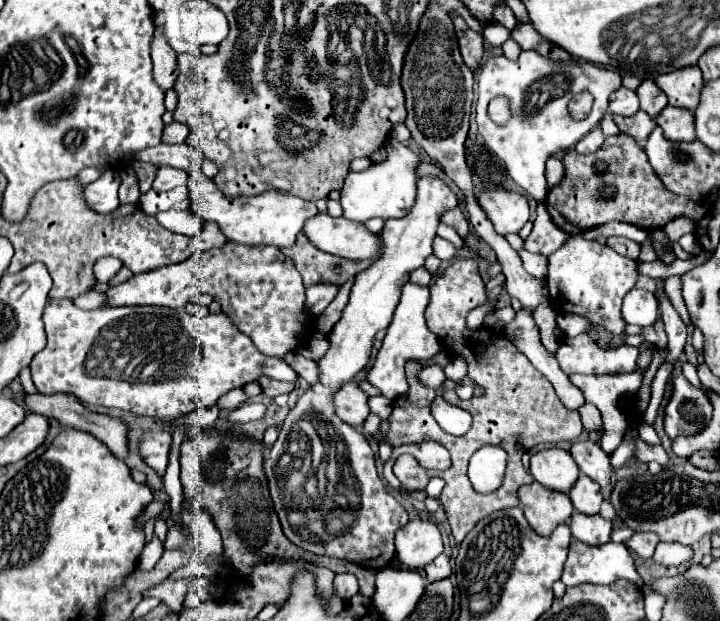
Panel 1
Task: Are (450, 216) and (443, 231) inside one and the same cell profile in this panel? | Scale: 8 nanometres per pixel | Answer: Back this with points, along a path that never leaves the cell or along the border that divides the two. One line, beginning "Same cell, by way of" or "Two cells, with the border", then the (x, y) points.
Two cells, with the border (442, 222), (453, 227), (453, 229), (455, 229), (455, 231), (457, 231), (457, 233), (461, 236), (461, 239), (465, 240)

